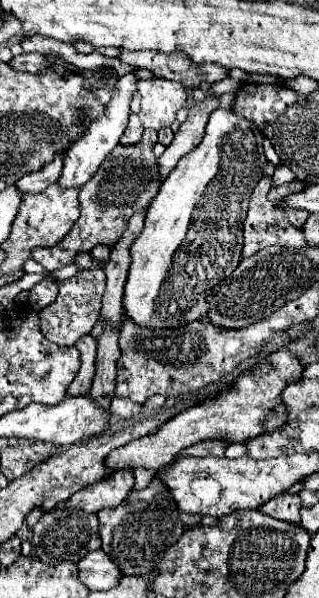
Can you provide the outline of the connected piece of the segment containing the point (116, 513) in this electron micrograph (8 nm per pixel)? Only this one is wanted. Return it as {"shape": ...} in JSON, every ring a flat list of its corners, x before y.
{"shape":[[156,477,142,491,132,491,122,503,122,507,102,509,98,511,100,519,100,539,102,549,114,563,118,563,124,575,146,575,156,565,158,559,166,553,170,545,174,545,184,533,184,523,180,519,180,511,168,491,168,487]]}

